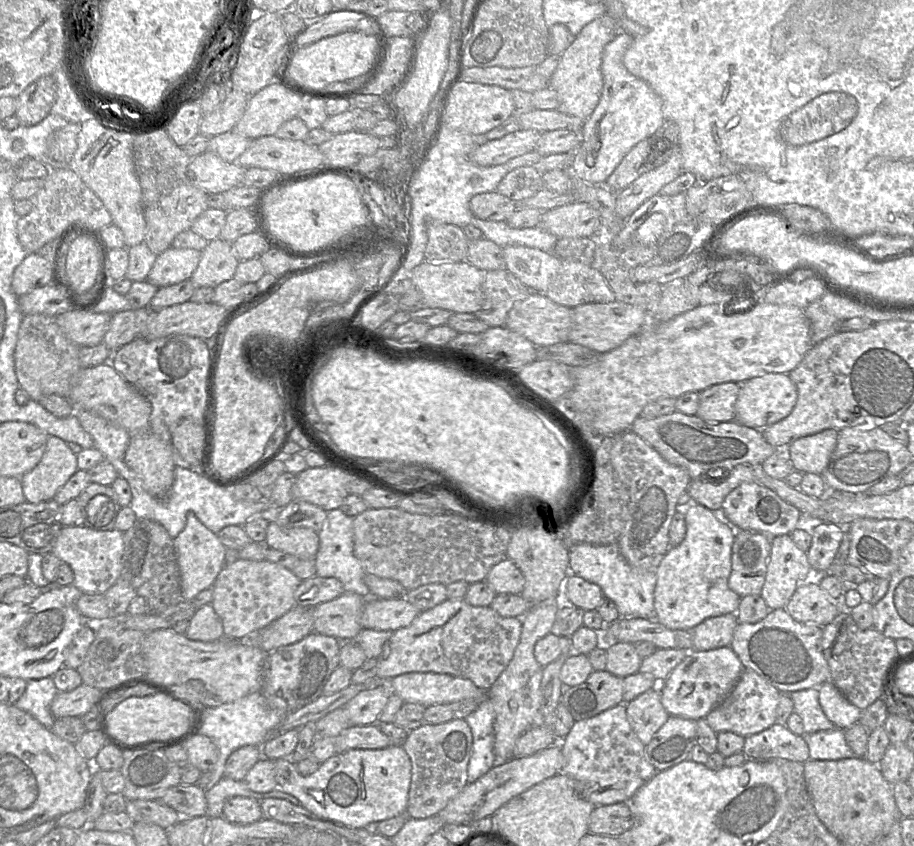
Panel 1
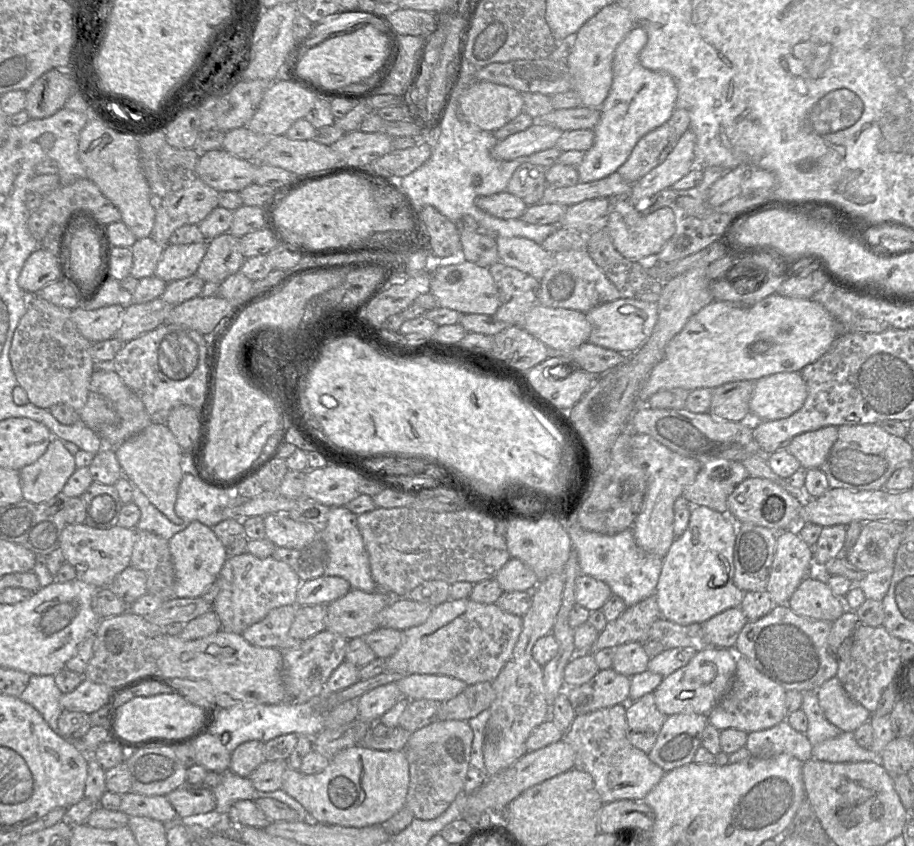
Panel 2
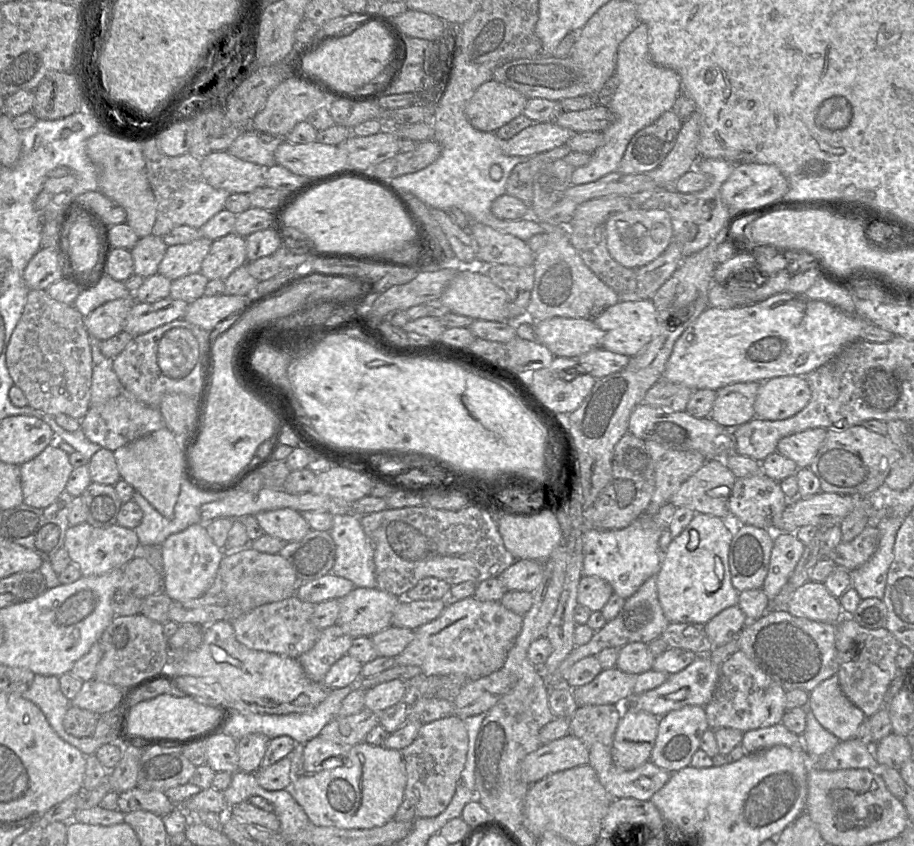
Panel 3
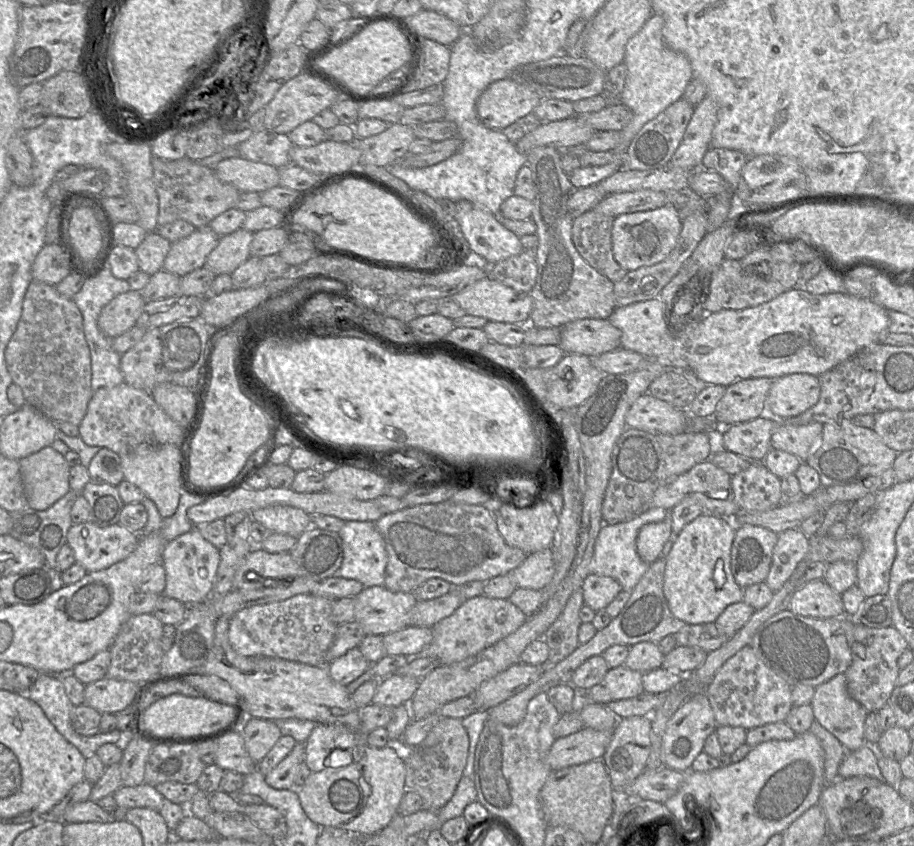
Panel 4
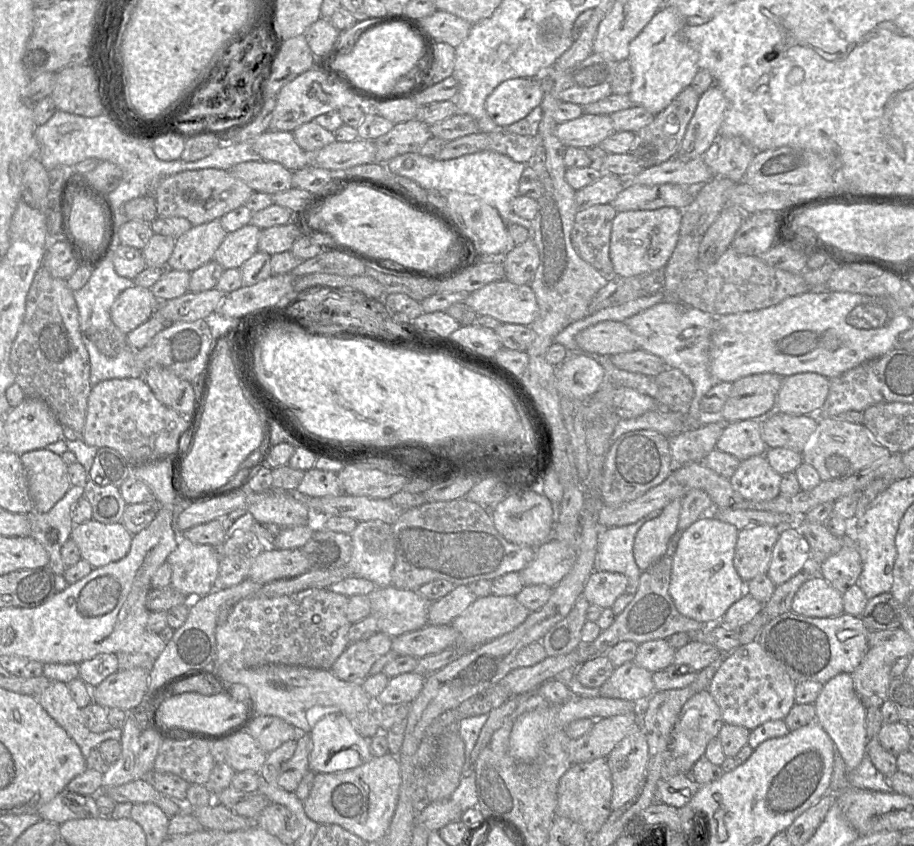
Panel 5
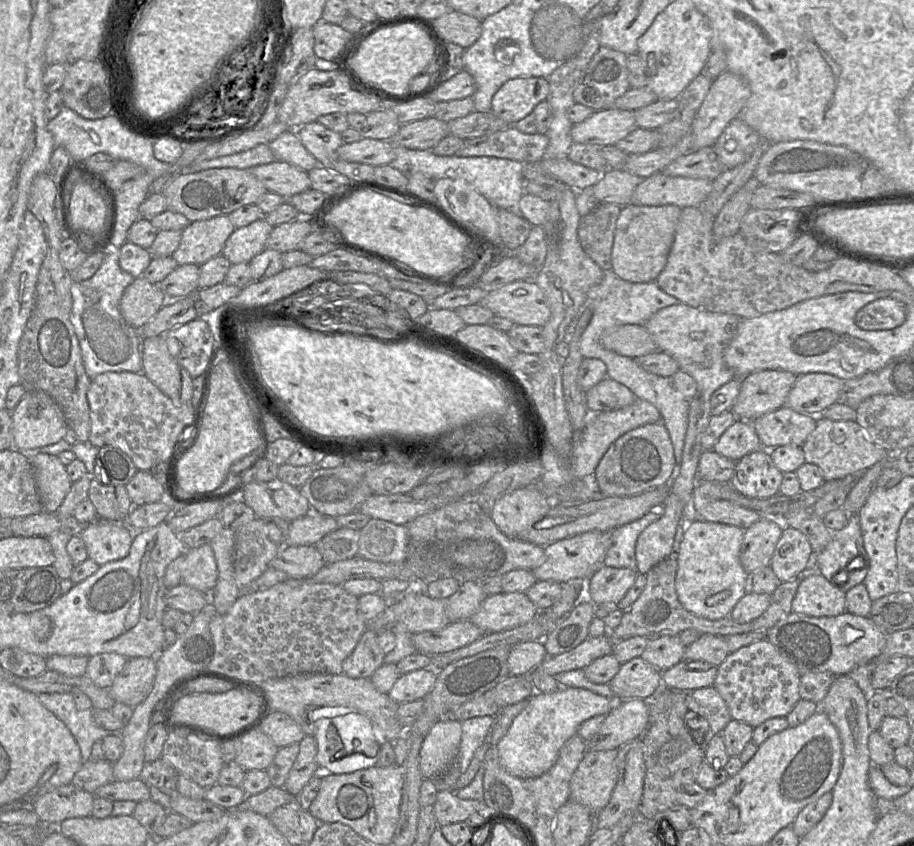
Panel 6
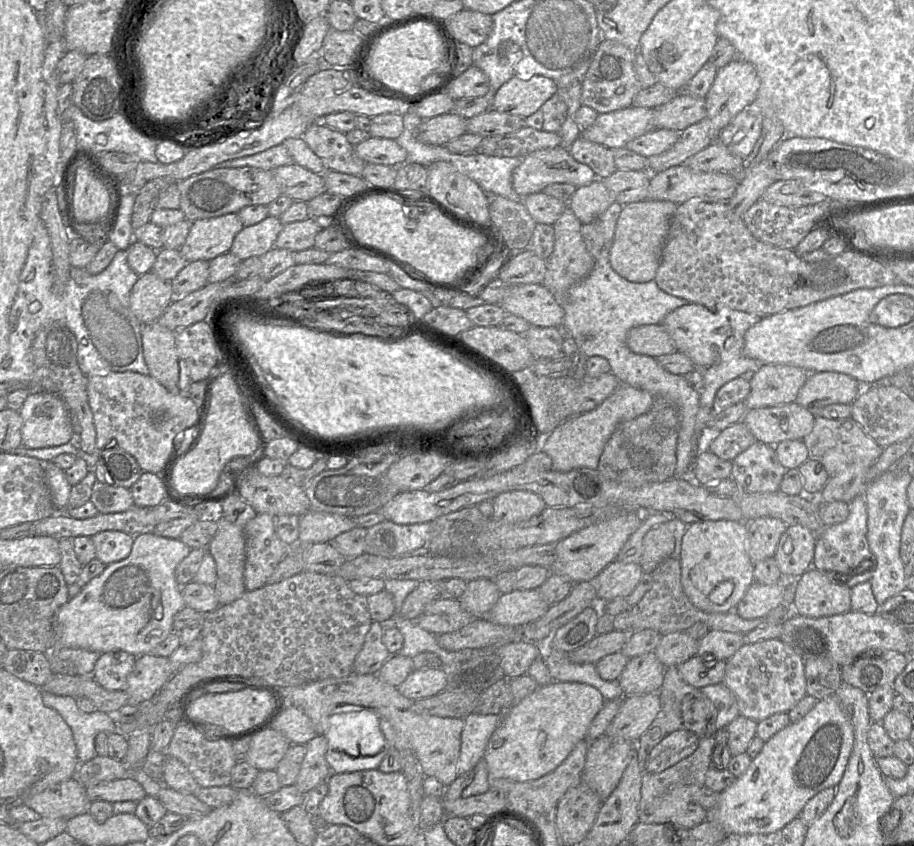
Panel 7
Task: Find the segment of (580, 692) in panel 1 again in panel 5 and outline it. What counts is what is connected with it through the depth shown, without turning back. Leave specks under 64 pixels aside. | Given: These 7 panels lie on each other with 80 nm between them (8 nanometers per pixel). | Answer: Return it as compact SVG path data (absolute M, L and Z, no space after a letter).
M633 661L626 662L598 688L600 696L644 703L655 691L652 674Z

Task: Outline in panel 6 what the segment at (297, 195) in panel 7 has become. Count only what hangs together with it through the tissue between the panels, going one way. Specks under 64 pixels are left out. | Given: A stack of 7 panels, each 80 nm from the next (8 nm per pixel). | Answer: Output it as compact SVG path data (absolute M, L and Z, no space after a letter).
M276 160L247 169L263 183L268 192L285 199L311 189L308 172L284 161Z

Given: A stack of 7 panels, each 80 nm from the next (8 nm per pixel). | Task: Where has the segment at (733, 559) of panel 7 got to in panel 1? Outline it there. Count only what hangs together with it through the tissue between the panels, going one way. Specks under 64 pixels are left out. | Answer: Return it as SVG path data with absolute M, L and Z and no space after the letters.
M696 502L685 507L683 512L686 522L685 538L680 544L669 548L655 572L654 619L668 629L690 631L707 618L735 614L741 597L728 587L735 528L719 521L710 509Z

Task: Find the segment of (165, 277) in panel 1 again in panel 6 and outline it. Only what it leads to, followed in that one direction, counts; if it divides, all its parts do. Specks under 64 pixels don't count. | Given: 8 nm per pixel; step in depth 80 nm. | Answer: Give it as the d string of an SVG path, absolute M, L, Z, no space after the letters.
M228 215L191 222L182 231L180 244L172 257L178 265L202 265L221 254L234 230Z

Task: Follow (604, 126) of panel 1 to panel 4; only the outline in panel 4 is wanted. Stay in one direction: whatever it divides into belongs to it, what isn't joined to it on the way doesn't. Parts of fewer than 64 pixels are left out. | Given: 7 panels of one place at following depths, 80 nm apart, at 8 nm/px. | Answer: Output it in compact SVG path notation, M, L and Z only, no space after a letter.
M653 13L641 29L628 40L623 61L627 67L627 76L620 102L631 109L633 118L620 131L620 142L611 151L614 154L614 160L611 163L603 166L579 167L568 176L574 190L596 186L600 181L622 168L623 155L636 133L644 124L682 98L686 86L692 80L693 70L690 61L684 54L670 49L665 44L663 26L662 16Z

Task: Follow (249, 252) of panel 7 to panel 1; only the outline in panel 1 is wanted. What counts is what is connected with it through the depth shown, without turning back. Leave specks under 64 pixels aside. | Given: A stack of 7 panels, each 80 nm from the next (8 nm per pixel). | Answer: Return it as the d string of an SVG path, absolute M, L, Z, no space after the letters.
M217 238L208 242L190 280L196 288L217 287L234 278L240 260L234 252L232 242Z

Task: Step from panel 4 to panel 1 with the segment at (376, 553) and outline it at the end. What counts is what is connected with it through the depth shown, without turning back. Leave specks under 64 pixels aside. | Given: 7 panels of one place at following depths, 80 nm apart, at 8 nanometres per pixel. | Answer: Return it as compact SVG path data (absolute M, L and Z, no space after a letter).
M339 508L327 512L319 535L319 549L316 559L316 575L323 578L336 578L344 587L344 593L355 593L364 598L370 597L370 590L364 583L366 574L360 561L354 555L353 517L347 516Z

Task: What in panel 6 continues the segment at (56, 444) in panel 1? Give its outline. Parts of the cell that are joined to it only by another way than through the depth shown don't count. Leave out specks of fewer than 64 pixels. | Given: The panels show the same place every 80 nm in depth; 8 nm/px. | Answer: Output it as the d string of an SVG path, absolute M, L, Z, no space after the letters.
M35 453L30 460L34 469L42 511L54 513L73 483L67 474L66 466L58 456L47 453Z

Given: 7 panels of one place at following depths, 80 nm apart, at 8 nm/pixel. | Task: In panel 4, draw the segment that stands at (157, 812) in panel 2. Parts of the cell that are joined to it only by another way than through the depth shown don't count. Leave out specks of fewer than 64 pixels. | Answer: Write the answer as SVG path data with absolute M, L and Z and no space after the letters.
M142 783L137 786L122 786L116 790L113 797L119 807L151 808L159 812L164 797L155 786Z

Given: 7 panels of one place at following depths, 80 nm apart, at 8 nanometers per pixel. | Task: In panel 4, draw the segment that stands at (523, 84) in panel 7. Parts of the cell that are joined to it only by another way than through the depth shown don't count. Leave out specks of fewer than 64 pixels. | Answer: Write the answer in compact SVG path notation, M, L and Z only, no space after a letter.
M509 78L492 82L479 96L476 111L488 128L503 130L531 113L543 99L532 89Z

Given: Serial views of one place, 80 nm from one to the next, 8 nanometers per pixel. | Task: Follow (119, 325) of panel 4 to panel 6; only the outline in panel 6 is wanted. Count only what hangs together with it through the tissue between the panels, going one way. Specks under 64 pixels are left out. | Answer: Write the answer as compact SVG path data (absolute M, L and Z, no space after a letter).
M137 277L123 292L120 312L128 325L141 329L167 302L158 284Z

